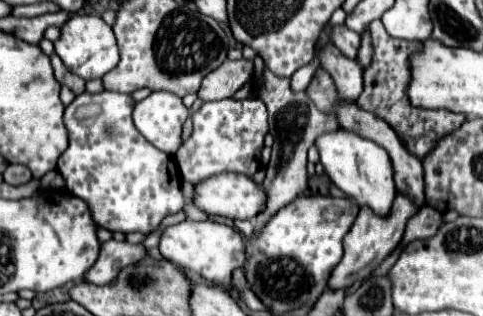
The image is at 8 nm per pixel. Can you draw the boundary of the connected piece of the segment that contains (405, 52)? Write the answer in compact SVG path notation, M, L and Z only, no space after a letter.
M373 21L369 25L369 33L371 33L373 59L371 65L365 67L365 77L363 77L365 89L363 89L363 97L359 97L359 105L363 105L363 109L371 109L373 113L379 113L379 117L389 121L389 125L397 131L407 151L423 159L435 147L435 141L439 141L439 137L447 135L451 129L457 129L467 117L459 113L451 113L447 109L413 107L407 95L411 83L411 55L419 53L423 49L423 43L399 41L395 37L389 37L381 21Z

